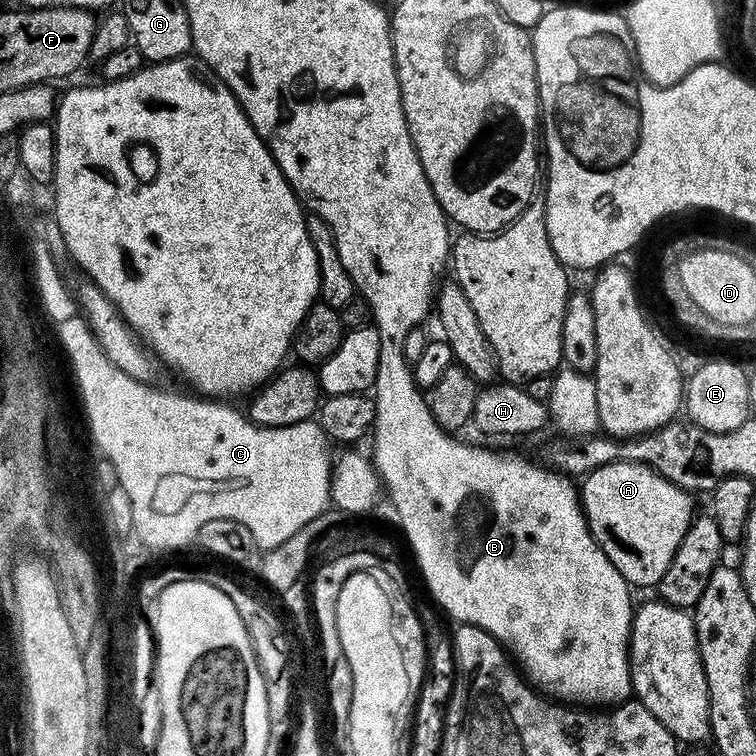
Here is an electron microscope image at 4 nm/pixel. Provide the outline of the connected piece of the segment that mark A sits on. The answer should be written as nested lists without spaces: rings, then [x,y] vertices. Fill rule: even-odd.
[[[619,460],[596,468],[583,477],[579,485],[580,507],[584,509],[584,521],[588,523],[588,532],[594,542],[614,562],[618,574],[630,586],[640,588],[659,585],[662,574],[670,566],[678,546],[685,537],[686,530],[692,524],[694,510],[693,495],[679,488],[674,482],[662,478],[653,468],[645,464],[635,464]]]

